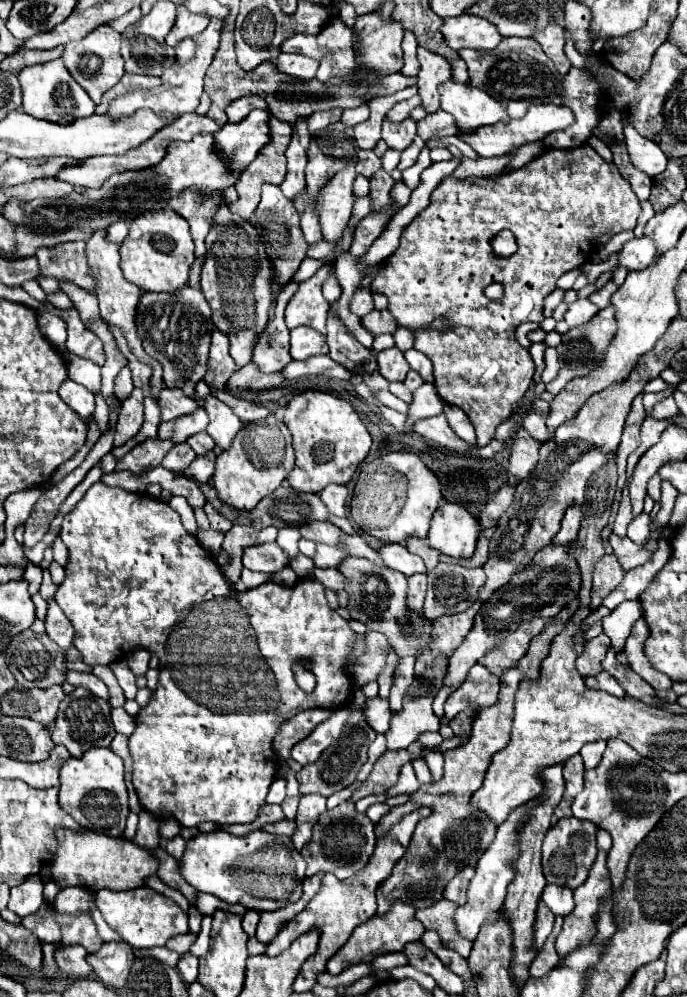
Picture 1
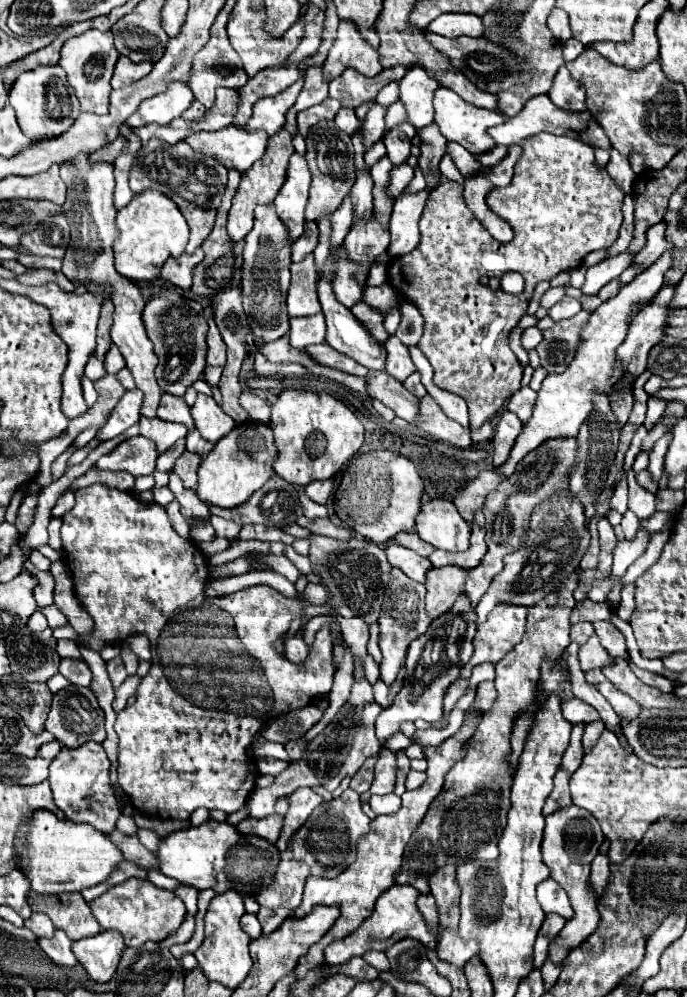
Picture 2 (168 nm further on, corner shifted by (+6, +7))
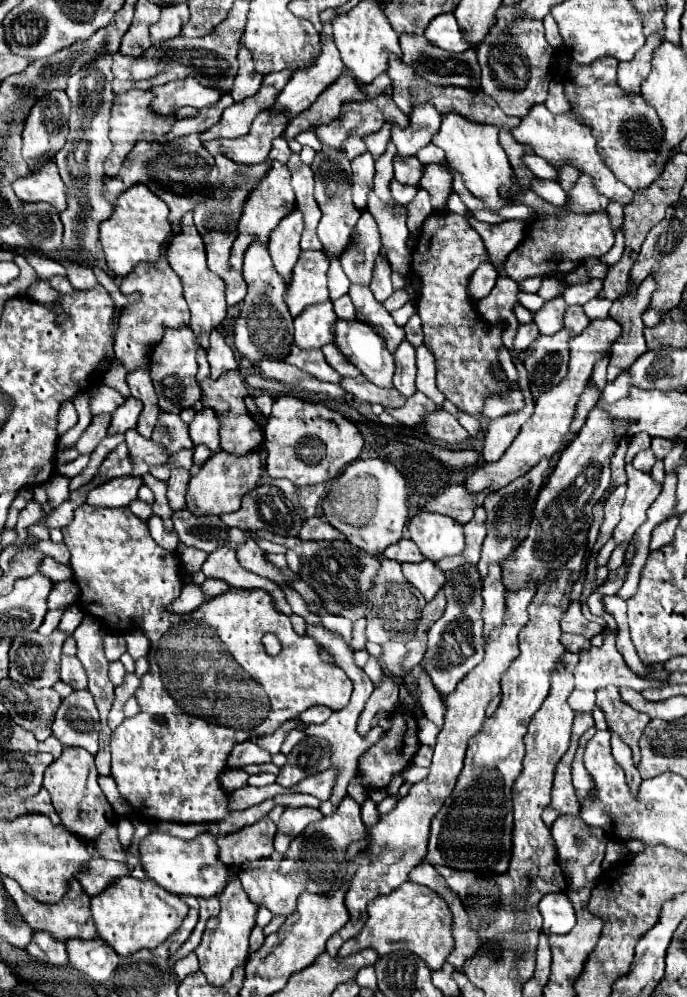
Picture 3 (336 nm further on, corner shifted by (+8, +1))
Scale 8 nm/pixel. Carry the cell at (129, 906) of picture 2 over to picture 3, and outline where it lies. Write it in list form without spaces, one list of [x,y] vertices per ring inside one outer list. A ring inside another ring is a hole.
[[[130,876],[114,880],[104,892],[92,898],[92,916],[98,936],[120,956],[130,956],[142,948],[152,950],[158,944],[162,944],[180,928],[188,910],[190,908],[182,898],[176,898],[174,894],[160,890],[156,882],[136,880]]]

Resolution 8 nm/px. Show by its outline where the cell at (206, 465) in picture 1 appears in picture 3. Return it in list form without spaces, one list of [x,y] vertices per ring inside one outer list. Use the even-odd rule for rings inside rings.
[[[174,468],[172,474],[170,474],[166,496],[168,496],[168,504],[174,512],[184,508],[184,494],[186,494],[186,488],[188,488],[188,478],[190,478],[190,472],[184,470],[184,468]]]

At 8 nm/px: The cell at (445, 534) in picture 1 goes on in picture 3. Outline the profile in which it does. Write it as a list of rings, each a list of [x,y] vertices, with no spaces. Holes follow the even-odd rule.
[[[420,512],[408,524],[410,540],[420,548],[424,558],[438,562],[464,550],[464,534],[458,522],[448,516]]]

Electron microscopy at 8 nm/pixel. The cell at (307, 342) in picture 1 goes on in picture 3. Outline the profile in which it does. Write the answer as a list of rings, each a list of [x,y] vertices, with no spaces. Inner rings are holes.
[[[320,302],[314,306],[306,306],[300,316],[294,318],[294,342],[298,348],[322,348],[324,344],[334,340],[334,324],[336,314],[332,302]]]

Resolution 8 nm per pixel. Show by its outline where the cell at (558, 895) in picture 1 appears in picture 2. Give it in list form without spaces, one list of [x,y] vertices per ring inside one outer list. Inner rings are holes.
[[[546,878],[538,884],[538,902],[544,912],[556,912],[570,920],[574,916],[566,890],[552,878]]]

